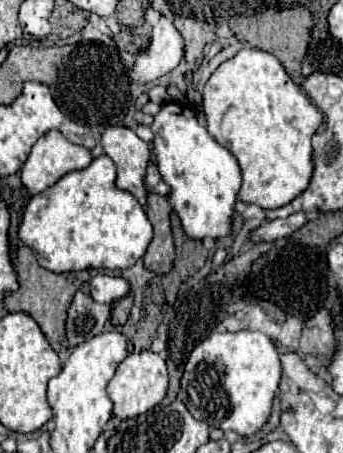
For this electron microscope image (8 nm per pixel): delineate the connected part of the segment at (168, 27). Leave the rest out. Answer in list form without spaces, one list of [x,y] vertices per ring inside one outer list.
[[[161,16],[161,22],[153,28],[149,46],[135,54],[131,80],[137,84],[157,82],[163,74],[177,68],[181,60],[183,60],[183,38],[171,20]]]

